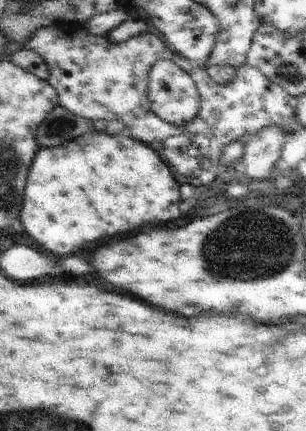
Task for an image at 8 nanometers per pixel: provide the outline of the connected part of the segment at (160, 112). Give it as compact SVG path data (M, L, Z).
M157 56L151 66L147 99L149 99L153 113L175 127L189 125L193 121L193 117L199 113L200 93L196 88L195 81L166 56Z

